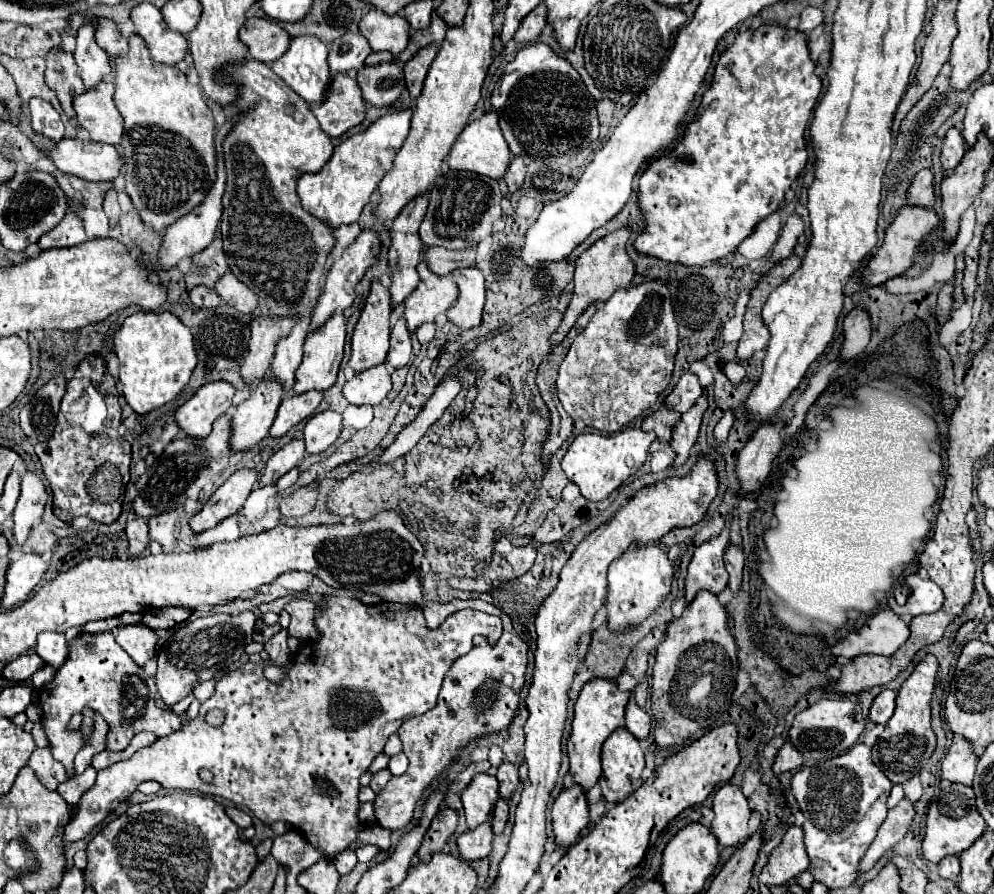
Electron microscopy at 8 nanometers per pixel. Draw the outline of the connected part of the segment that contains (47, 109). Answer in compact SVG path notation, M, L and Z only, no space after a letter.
M39 97L31 99L29 103L29 115L35 131L41 131L43 135L51 139L63 139L65 135L65 125L61 121L61 115L53 109L49 101L43 101Z

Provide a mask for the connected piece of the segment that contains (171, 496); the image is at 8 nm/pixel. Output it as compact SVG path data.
M221 415L213 423L213 431L205 439L199 441L187 435L177 437L171 443L171 447L167 447L163 455L151 467L147 467L147 471L139 477L135 485L137 495L133 501L135 515L149 519L149 517L177 509L185 499L197 499L205 483L209 483L229 461L229 447L227 447L227 435L231 435L229 431L231 431L229 419Z

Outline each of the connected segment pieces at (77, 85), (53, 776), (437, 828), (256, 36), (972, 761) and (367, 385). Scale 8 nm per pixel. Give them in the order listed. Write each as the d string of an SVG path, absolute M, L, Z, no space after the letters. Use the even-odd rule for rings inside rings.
M53 47L47 53L47 69L45 69L45 83L49 85L49 89L53 89L57 93L57 99L61 101L63 111L73 117L73 97L85 91L85 85L79 77L79 69L77 63L73 59L73 53L67 53L59 47Z
M51 745L43 747L43 749L35 749L33 755L29 757L29 763L27 763L35 775L39 777L39 781L47 787L47 789L57 789L59 783L67 781L67 771L65 767L53 759L51 755Z
M443 809L441 813L437 813L417 851L419 861L427 863L427 859L431 859L435 853L443 851L455 829L457 829L457 813L453 809Z
M251 17L239 31L239 39L247 45L249 57L261 63L279 59L289 49L289 33L277 21L267 17Z
M955 735L953 745L949 747L947 755L941 761L941 779L947 779L951 783L971 785L975 777L975 765L977 765L977 755L973 753L971 741L967 743L967 739Z
M385 365L357 373L345 383L343 395L351 405L379 405L391 391L391 377Z

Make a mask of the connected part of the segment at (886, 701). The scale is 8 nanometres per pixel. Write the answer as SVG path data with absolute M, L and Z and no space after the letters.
M885 689L875 697L875 701L871 705L871 711L869 711L869 719L873 723L885 725L893 715L893 707L895 707L895 691Z

